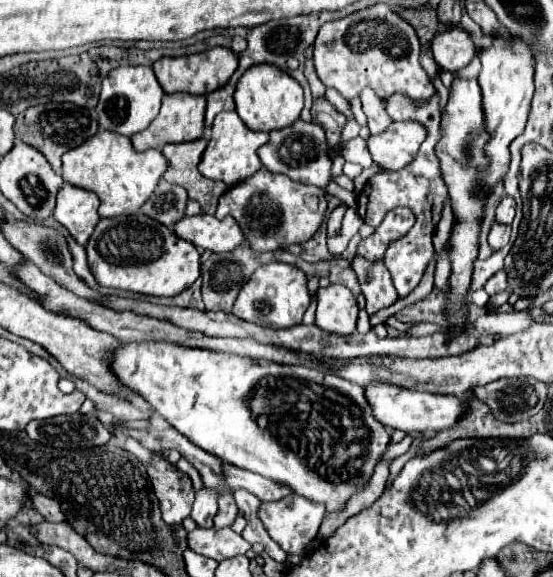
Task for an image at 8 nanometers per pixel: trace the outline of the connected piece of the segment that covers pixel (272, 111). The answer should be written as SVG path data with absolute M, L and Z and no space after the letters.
M252 66L246 70L246 74L240 78L236 92L234 92L236 112L242 118L242 122L256 132L272 132L282 130L290 124L294 124L300 118L302 112L302 88L300 84L274 66Z

